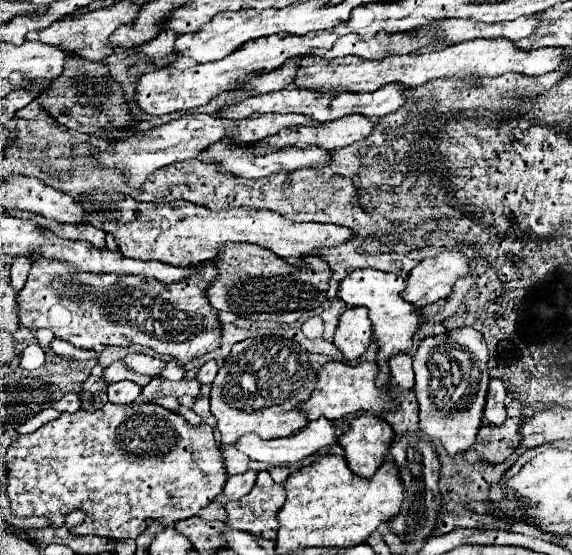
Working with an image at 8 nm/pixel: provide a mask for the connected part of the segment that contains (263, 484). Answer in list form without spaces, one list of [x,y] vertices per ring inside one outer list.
[[[259,471],[253,489],[245,497],[229,501],[225,505],[227,523],[239,531],[261,535],[265,539],[275,539],[277,531],[275,513],[283,503],[285,503],[283,485],[277,485],[267,471]]]

